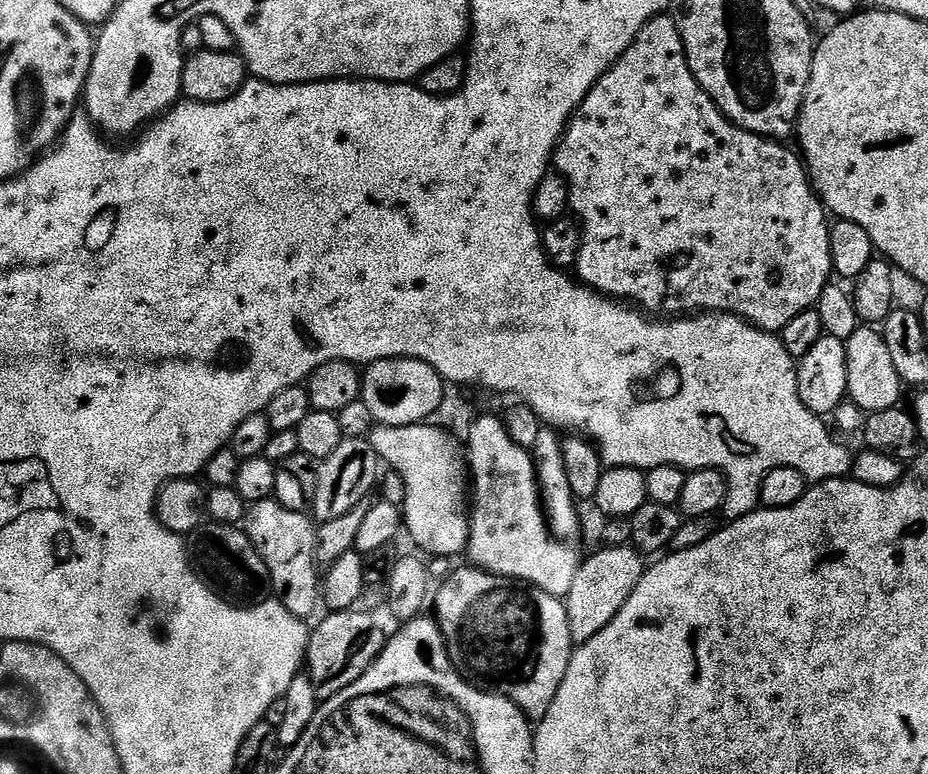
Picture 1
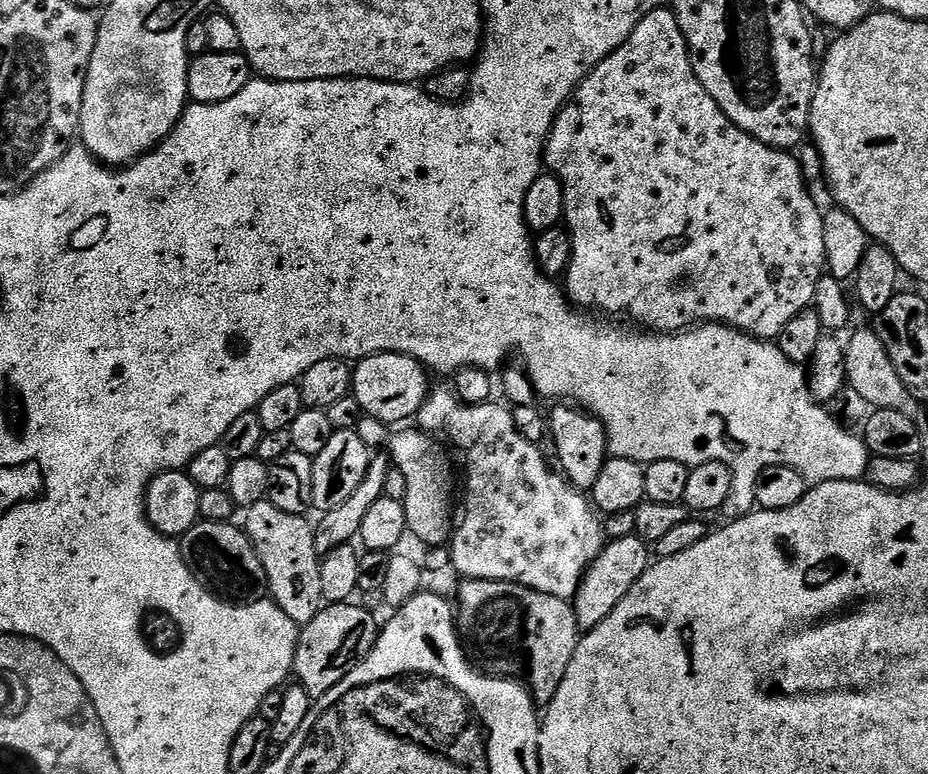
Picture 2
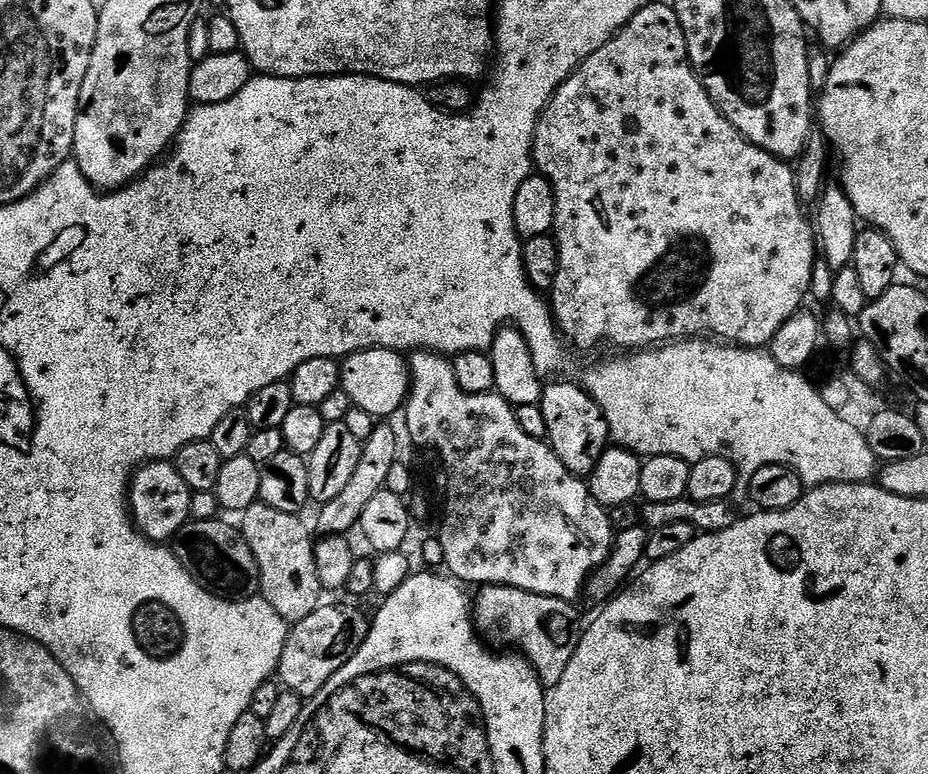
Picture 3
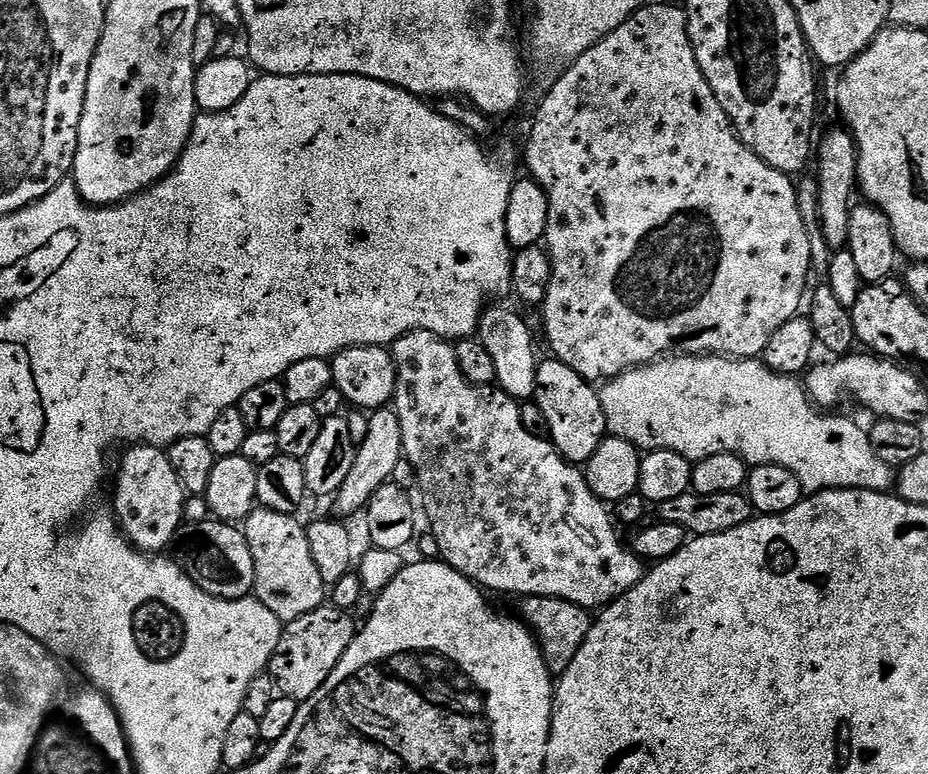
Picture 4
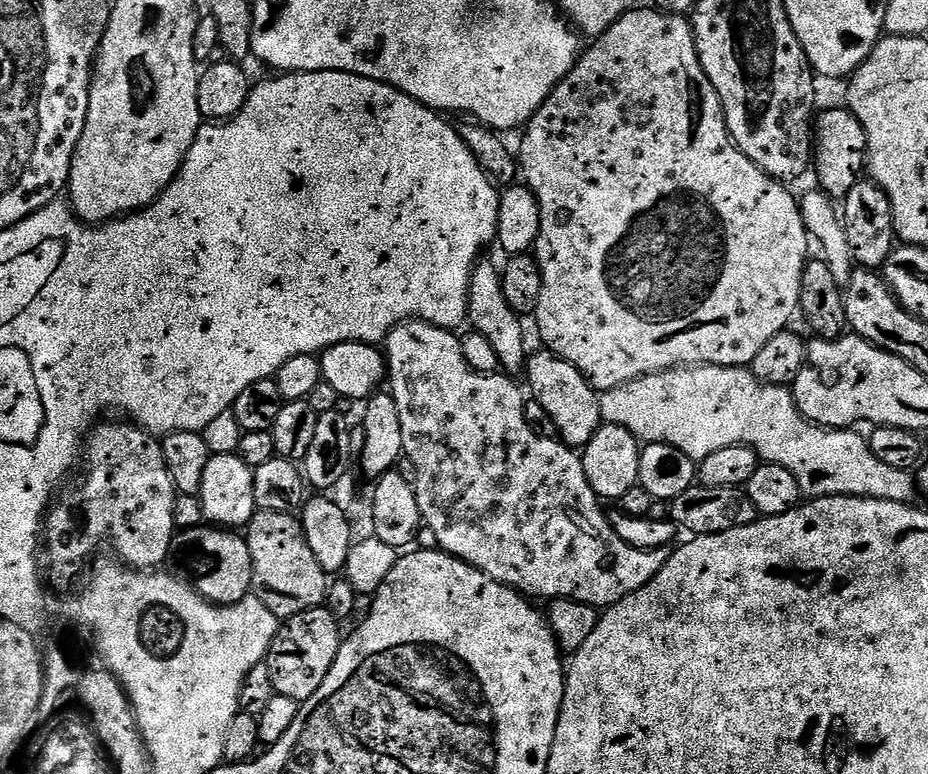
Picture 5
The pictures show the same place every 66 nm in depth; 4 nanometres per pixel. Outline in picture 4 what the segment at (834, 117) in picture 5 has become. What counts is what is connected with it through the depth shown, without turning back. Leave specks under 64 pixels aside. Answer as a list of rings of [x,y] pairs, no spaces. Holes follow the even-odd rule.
[[[843,126],[832,128],[824,137],[819,137],[814,148],[814,164],[816,168],[816,184],[820,187],[820,218],[818,225],[825,242],[832,250],[844,250],[848,246],[850,220],[854,199],[852,188],[857,187],[856,171],[858,170],[858,154],[856,140],[851,132]]]

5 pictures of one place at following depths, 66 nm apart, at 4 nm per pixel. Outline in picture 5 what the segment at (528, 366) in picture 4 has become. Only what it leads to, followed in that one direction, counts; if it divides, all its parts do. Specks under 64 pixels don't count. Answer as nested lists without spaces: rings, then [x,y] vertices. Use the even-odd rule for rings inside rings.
[[[487,258],[477,260],[472,270],[472,284],[468,287],[468,320],[476,327],[477,334],[492,347],[497,362],[501,364],[499,367],[516,374],[519,368],[521,371],[525,367],[526,353],[529,351],[524,341],[525,321],[512,309],[510,302],[506,302],[506,294],[500,285],[501,275],[501,269],[494,261]]]

